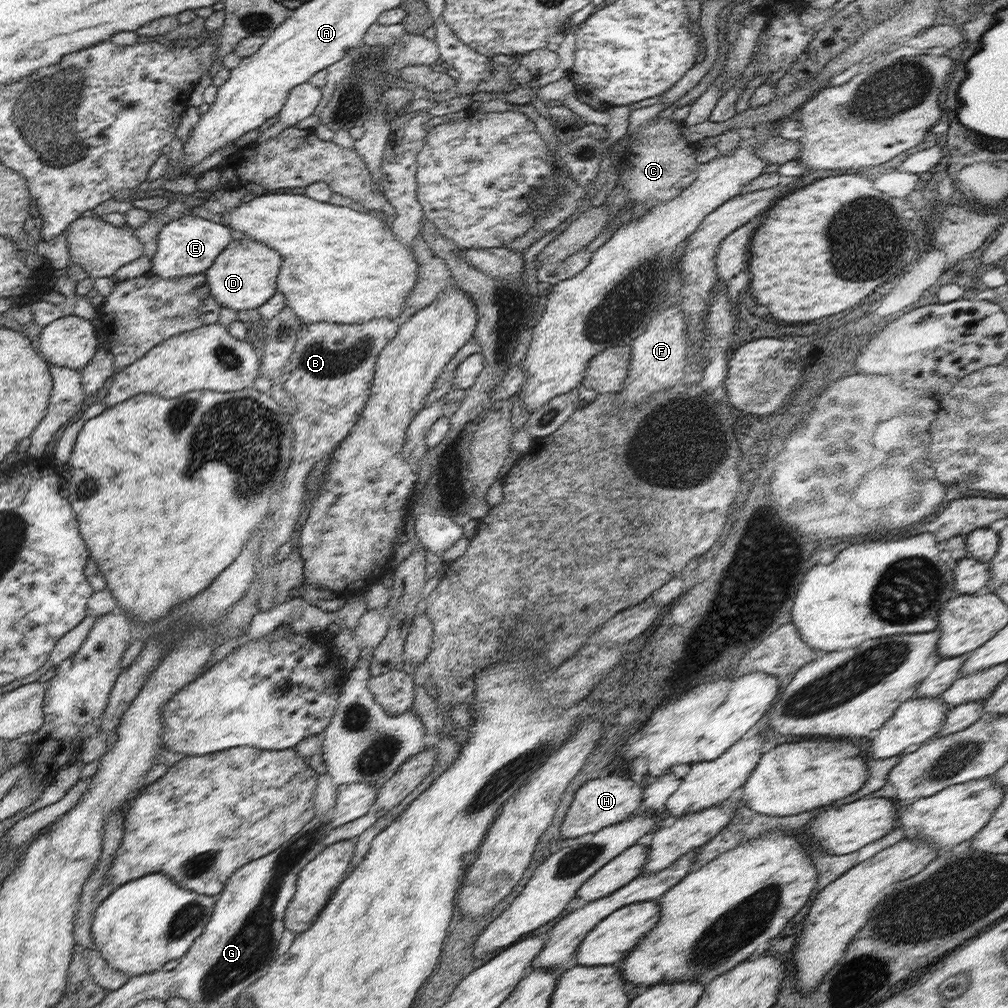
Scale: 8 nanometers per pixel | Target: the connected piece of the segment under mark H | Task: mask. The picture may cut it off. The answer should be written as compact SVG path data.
M620 775L612 778L596 778L586 782L576 791L575 798L562 824L562 838L575 839L588 834L597 833L601 828L626 821L636 813L644 796L644 783L630 780L631 776Z

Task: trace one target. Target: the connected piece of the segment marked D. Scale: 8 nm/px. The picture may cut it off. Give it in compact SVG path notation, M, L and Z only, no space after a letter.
M245 234L244 238L230 242L204 273L212 296L222 307L236 311L250 310L250 308L260 308L274 296L280 264L280 253L276 254L276 251L267 244Z

